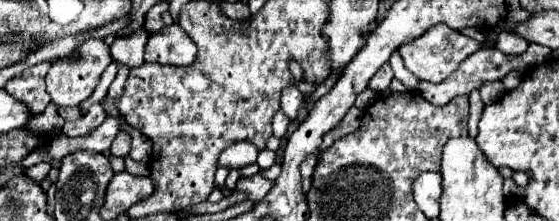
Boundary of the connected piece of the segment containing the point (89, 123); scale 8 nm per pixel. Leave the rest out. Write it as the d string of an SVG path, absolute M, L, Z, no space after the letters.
M95 103L87 109L87 113L73 123L73 127L70 127L70 122L66 122L62 128L62 132L68 137L79 137L91 133L93 129L97 129L103 121L105 121L107 113L103 111L103 105L101 103Z

